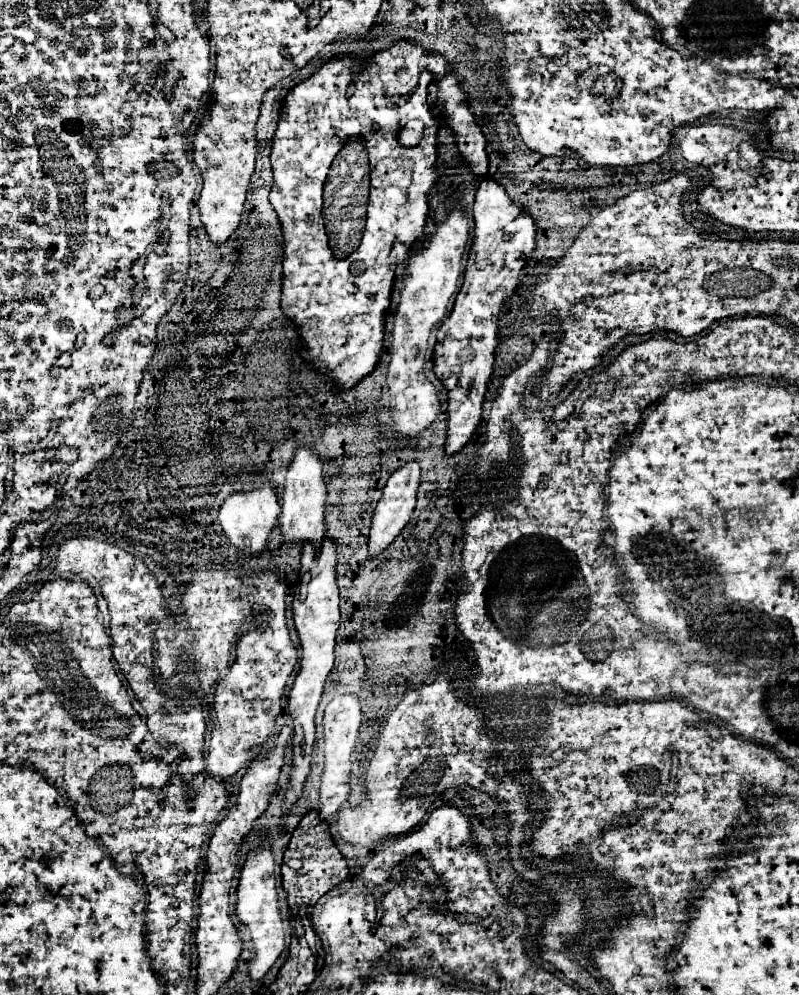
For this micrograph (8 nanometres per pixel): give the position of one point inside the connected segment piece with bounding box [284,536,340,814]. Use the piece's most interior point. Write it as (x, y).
(316, 605)

